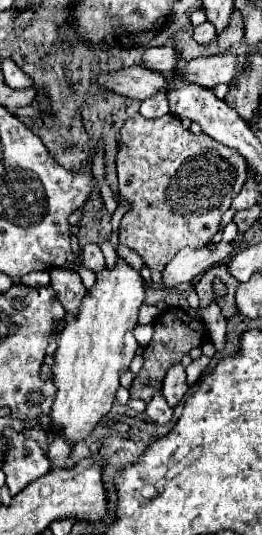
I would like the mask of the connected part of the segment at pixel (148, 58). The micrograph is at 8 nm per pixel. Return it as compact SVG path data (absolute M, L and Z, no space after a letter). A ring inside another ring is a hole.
M164 45L164 47L150 47L142 55L144 67L156 69L162 73L172 73L180 65L180 53L174 45Z

